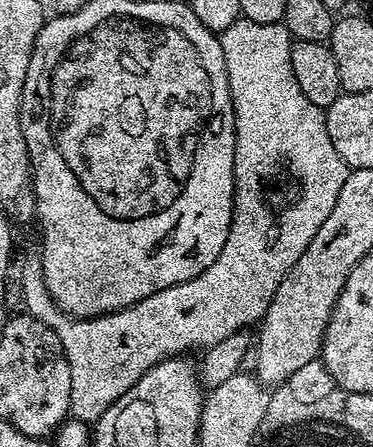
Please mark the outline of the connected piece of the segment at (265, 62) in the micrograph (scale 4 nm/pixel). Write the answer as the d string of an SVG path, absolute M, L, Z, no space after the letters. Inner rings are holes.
M240 18L220 33L220 39L224 50L230 97L234 103L234 217L232 218L232 226L228 230L228 242L224 242L224 250L220 250L220 258L216 258L216 262L212 262L212 266L208 266L208 270L204 270L188 282L173 284L172 287L153 292L148 298L144 298L127 308L122 308L118 312L110 312L106 316L93 318L75 318L63 312L48 294L46 283L42 280L42 273L37 267L28 269L26 277L22 280L22 300L26 303L25 311L50 327L58 335L66 351L68 366L72 370L70 416L73 419L83 422L98 420L104 414L104 410L108 410L108 406L112 402L116 402L116 398L123 396L142 375L159 364L160 361L181 357L186 354L189 348L208 349L224 338L228 338L234 332L249 329L251 327L249 324L257 325L266 315L268 306L272 302L272 294L276 294L276 286L280 286L280 282L288 274L288 270L292 270L292 266L296 266L300 254L304 254L304 250L308 250L308 242L312 242L312 238L316 238L316 230L320 230L320 226L324 226L324 218L328 218L328 214L332 214L332 206L336 206L336 198L340 198L340 188L344 186L348 169L340 158L340 154L336 154L336 146L332 146L332 138L328 138L325 111L317 108L312 102L308 102L308 98L304 98L300 85L296 83L296 74L292 74L292 62L290 61L292 37L285 24L265 24L264 22L252 22Z

